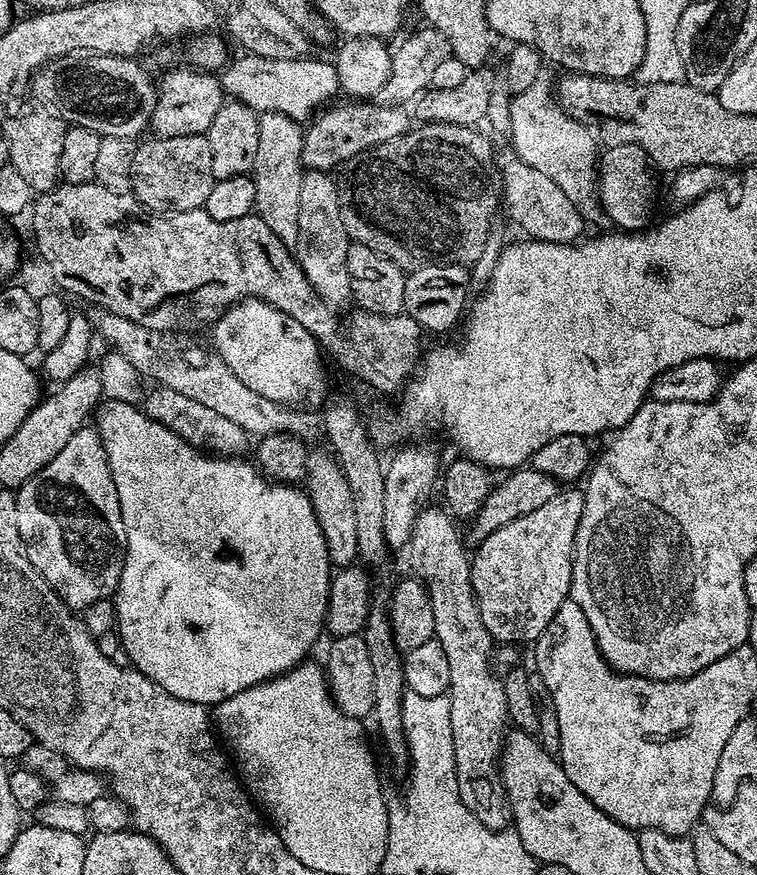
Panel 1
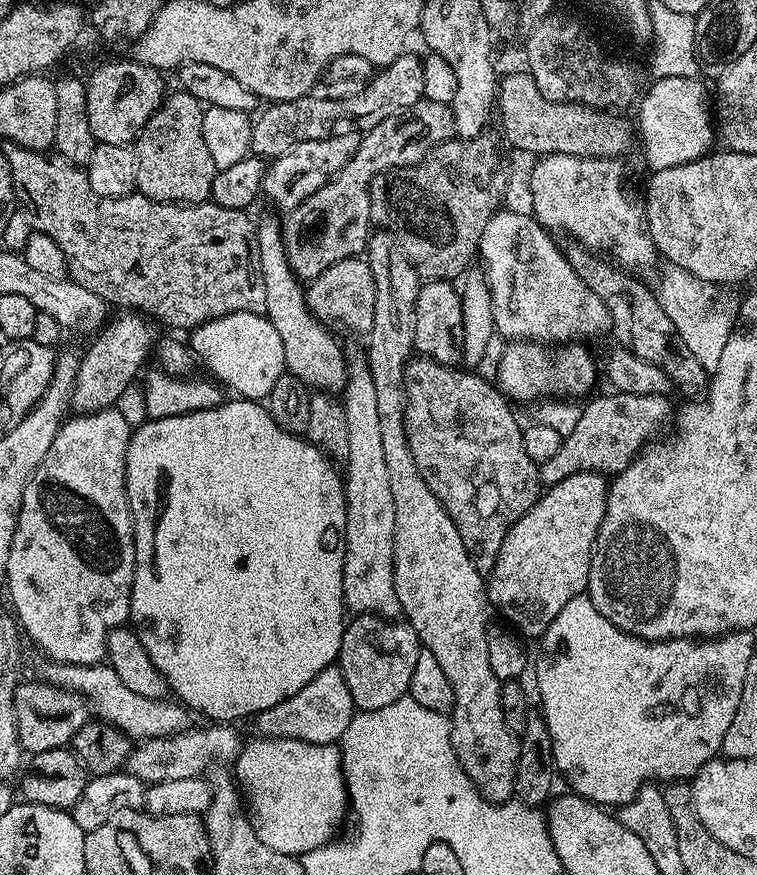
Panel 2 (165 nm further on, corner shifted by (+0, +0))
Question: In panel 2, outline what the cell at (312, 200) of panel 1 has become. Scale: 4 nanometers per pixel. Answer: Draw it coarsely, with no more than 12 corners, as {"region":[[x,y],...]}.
{"region":[[348,348],[344,606],[392,618],[394,494],[374,378]]}

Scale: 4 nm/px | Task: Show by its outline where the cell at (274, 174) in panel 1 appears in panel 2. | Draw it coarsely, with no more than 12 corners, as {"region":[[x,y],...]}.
{"region":[[256,230],[263,315],[282,338],[287,375],[340,394],[345,349],[308,308],[284,233]]}

